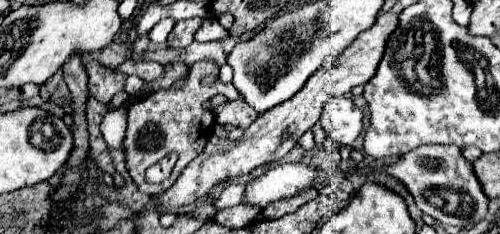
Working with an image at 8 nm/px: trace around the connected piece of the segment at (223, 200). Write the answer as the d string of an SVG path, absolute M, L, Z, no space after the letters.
M230 183L230 185L226 185L226 189L220 193L220 197L214 203L216 211L242 203L242 199L244 199L244 187L246 187L244 183Z

